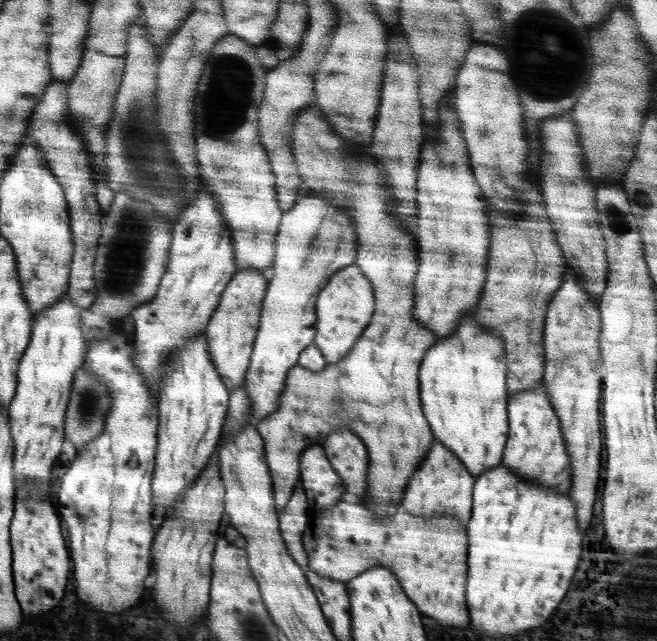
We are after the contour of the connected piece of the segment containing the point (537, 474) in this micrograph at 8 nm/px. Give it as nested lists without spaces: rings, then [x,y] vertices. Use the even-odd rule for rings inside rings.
[[[543,382],[529,391],[522,391],[509,400],[509,440],[505,446],[505,455],[501,460],[510,471],[517,473],[524,480],[554,488],[556,492],[568,492],[572,486],[572,467],[570,455],[560,429],[560,419],[550,405]]]

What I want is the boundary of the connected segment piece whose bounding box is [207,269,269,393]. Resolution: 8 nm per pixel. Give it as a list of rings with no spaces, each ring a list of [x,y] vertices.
[[[258,269],[237,271],[232,282],[226,287],[221,306],[214,313],[208,326],[210,335],[210,351],[214,355],[214,363],[224,377],[227,389],[230,391],[244,384],[252,362],[253,346],[257,332],[260,330],[261,311],[264,309],[265,295],[268,294],[269,282]]]

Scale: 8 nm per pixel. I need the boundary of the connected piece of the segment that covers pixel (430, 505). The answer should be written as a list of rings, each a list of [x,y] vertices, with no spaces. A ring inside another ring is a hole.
[[[434,438],[425,462],[418,466],[418,471],[414,471],[413,478],[410,478],[400,509],[402,512],[426,518],[454,515],[456,519],[464,521],[467,525],[473,514],[474,486],[476,478],[473,473],[451,449]]]

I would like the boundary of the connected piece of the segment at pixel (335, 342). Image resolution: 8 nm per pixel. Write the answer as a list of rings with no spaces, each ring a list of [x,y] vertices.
[[[356,264],[341,268],[332,276],[317,299],[317,332],[313,345],[320,350],[326,364],[340,363],[352,350],[375,309],[373,286],[368,278],[364,278],[361,268]]]

